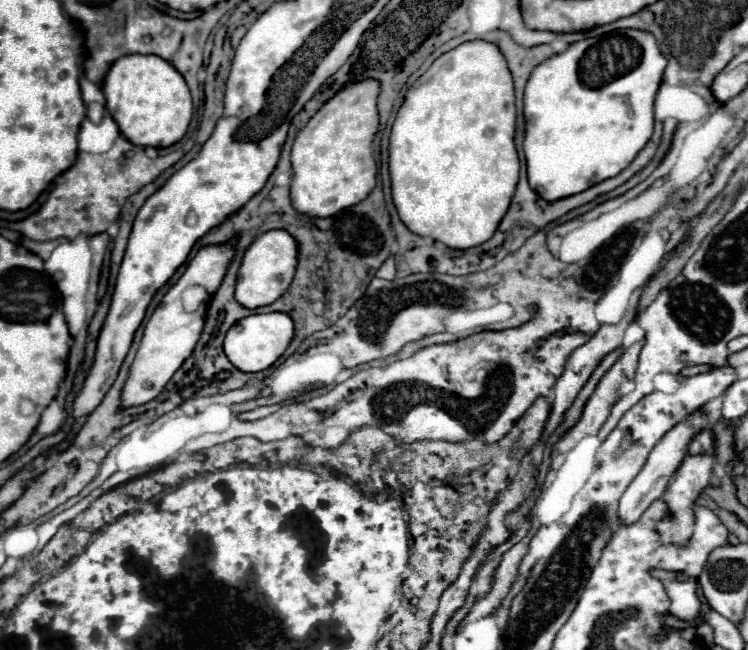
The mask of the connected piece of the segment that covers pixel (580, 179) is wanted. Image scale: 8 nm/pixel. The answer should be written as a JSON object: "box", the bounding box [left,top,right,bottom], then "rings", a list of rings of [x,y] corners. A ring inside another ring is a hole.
{"box":[523,30,667,202],"rings":[[[617,30],[605,36],[585,38],[571,44],[563,54],[541,62],[523,96],[525,138],[523,152],[527,160],[529,186],[547,202],[579,194],[593,184],[623,172],[653,134],[653,100],[667,66],[653,34],[637,30]]]}

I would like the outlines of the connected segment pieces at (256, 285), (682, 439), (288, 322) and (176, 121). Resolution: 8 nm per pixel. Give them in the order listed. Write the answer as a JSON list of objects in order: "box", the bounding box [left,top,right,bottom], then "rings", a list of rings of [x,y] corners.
[{"box":[235,230,297,308],"rings":[[[269,230],[257,236],[245,250],[241,268],[237,272],[235,300],[245,308],[259,308],[275,302],[291,284],[293,268],[297,266],[297,244],[287,230]]]},{"box":[617,412,707,526],"rings":[[[707,412],[705,416],[697,416],[691,414],[687,420],[683,420],[681,424],[677,424],[675,428],[671,428],[663,438],[661,442],[651,450],[643,470],[635,476],[635,480],[629,484],[629,488],[625,490],[625,494],[621,496],[619,500],[619,508],[617,508],[617,518],[621,524],[629,526],[633,522],[637,522],[641,518],[641,514],[657,500],[663,496],[665,492],[665,484],[669,484],[669,476],[673,476],[673,468],[677,468],[677,464],[681,464],[681,460],[687,456],[687,446],[689,446],[689,424],[701,424],[701,420],[705,420],[707,424]]]},{"box":[225,312,293,372],"rings":[[[269,312],[269,314],[251,314],[245,320],[239,320],[225,336],[225,354],[229,362],[241,372],[261,372],[275,364],[281,354],[287,350],[293,338],[293,320],[285,312]]]},{"box":[103,54,193,148],"rings":[[[155,54],[121,56],[109,70],[103,92],[107,110],[117,120],[121,134],[137,146],[167,148],[183,138],[191,122],[193,104],[183,76],[173,64]]]}]

